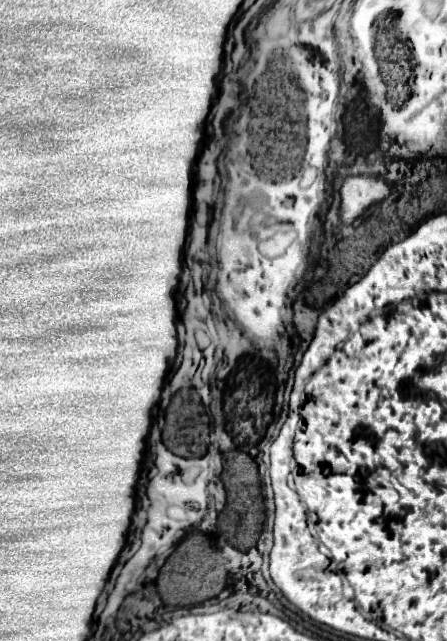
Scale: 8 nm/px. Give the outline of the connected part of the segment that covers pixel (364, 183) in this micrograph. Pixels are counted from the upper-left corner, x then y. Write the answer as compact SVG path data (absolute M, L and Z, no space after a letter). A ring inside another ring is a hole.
M371 174L347 176L341 184L339 194L339 220L343 226L349 226L359 216L363 216L371 206L383 202L391 194L391 184L385 178Z

